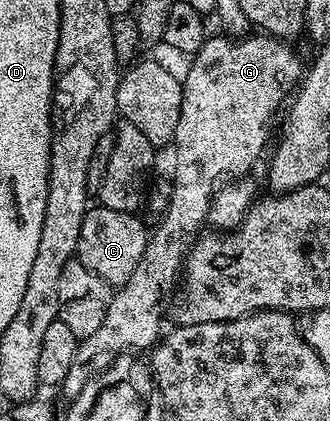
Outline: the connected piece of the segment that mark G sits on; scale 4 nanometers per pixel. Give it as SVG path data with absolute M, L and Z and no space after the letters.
M209 36L191 58L192 66L182 77L181 115L174 138L176 175L171 178L172 198L162 214L164 222L151 230L146 251L142 259L138 259L138 267L134 267L134 275L113 292L102 327L77 344L74 364L62 386L65 398L80 394L82 387L109 364L113 355L140 351L136 349L148 351L161 340L164 296L181 280L190 242L201 232L200 224L205 224L213 193L222 179L235 179L253 172L252 164L259 159L268 141L267 125L279 111L280 104L282 109L286 98L299 86L302 65L300 69L295 51L288 46L291 44L279 37L252 36L239 39Z

